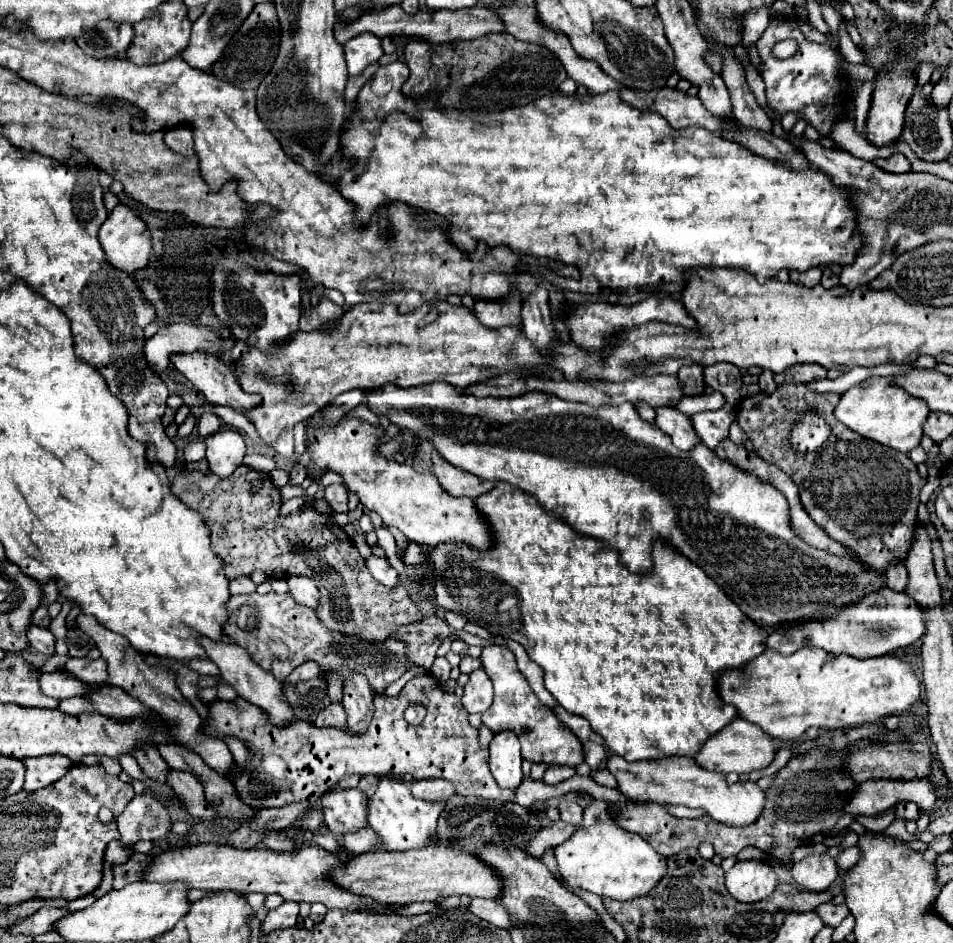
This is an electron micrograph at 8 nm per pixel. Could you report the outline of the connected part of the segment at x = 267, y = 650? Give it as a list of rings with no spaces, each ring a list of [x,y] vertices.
[[[290,593],[278,595],[234,595],[228,601],[228,623],[224,625],[226,635],[244,647],[250,657],[272,671],[272,675],[284,683],[284,679],[302,663],[314,661],[318,663],[322,673],[338,673],[344,681],[348,673],[362,673],[374,695],[382,695],[386,687],[398,681],[410,667],[404,651],[404,643],[396,639],[396,635],[384,639],[384,643],[368,643],[364,639],[356,639],[356,635],[344,635],[332,631],[322,625],[316,613],[308,607],[298,605]]]

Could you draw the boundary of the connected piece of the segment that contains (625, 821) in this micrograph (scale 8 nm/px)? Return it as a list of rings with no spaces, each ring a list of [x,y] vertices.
[[[812,751],[806,757],[790,759],[784,769],[776,773],[772,787],[766,791],[766,807],[760,819],[748,827],[726,827],[724,823],[714,821],[710,815],[702,815],[698,819],[676,819],[668,815],[662,805],[656,803],[634,803],[620,805],[622,815],[618,815],[618,823],[622,829],[630,833],[638,833],[644,841],[656,847],[658,853],[670,857],[688,847],[698,847],[700,843],[714,845],[716,855],[730,857],[738,855],[744,847],[752,845],[760,851],[782,861],[784,867],[792,867],[792,851],[802,845],[812,835],[826,835],[834,829],[836,819],[844,815],[844,805],[848,801],[850,791],[856,783],[842,771],[842,757],[846,751]]]

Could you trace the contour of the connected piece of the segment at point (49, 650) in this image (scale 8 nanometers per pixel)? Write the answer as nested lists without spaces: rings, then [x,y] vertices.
[[[30,625],[30,627],[28,627],[28,641],[30,641],[30,645],[32,645],[36,651],[40,651],[40,653],[44,653],[44,655],[54,655],[56,637],[50,633],[50,629]]]

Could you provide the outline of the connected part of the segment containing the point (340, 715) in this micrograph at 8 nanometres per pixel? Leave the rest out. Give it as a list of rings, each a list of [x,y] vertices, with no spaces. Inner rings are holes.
[[[332,703],[328,705],[314,721],[316,727],[336,727],[336,729],[344,729],[346,727],[346,711],[342,707],[342,703]]]

